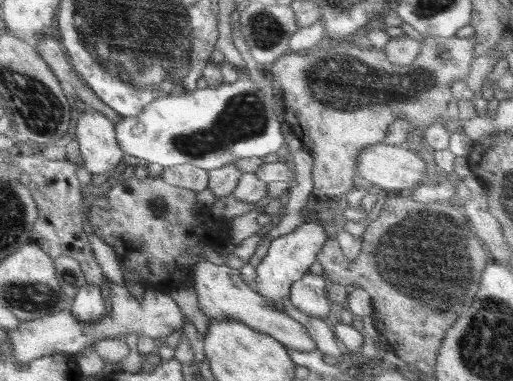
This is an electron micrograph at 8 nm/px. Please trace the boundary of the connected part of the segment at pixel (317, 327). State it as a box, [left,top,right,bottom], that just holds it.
[283,298,343,365]

